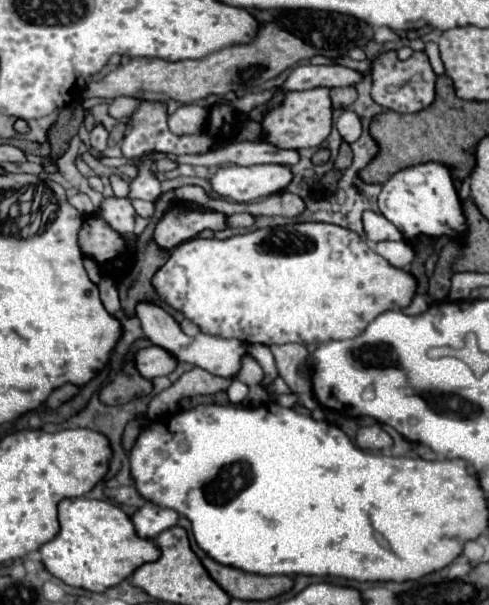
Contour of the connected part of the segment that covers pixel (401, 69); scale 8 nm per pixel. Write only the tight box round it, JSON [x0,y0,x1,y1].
[371,50,437,114]

